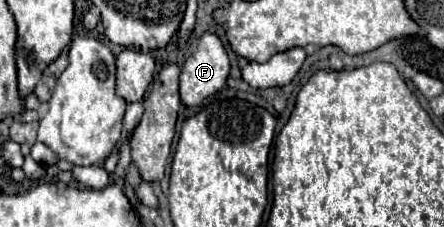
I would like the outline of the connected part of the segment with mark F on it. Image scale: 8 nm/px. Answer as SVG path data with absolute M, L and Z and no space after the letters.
M203 34L197 50L185 58L179 90L181 102L189 108L201 106L201 102L217 94L229 76L229 58L223 42L215 34Z

